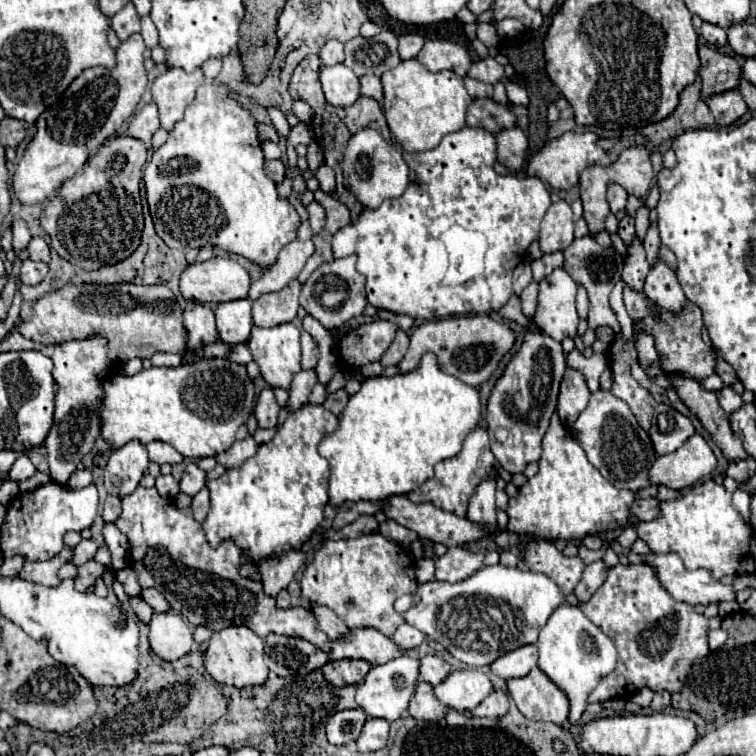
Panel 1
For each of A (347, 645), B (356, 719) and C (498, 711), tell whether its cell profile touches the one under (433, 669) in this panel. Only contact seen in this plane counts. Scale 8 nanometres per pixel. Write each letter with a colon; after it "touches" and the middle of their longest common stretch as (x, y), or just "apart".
A: apart
B: apart
C: apart

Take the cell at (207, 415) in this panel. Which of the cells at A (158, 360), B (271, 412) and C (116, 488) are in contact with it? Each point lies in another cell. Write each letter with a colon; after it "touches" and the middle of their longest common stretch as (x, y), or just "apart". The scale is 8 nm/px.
A: touches (169, 366)
B: touches (255, 404)
C: touches (128, 441)

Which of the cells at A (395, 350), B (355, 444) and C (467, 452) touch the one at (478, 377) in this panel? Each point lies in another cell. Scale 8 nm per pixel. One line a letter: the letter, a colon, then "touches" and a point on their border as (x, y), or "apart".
A: touches (406, 349)
B: touches (441, 369)
C: apart

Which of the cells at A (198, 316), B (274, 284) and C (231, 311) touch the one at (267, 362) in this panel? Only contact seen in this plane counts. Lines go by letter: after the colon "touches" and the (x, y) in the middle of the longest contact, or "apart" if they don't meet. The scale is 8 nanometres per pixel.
A: apart
B: apart
C: touches (250, 334)

